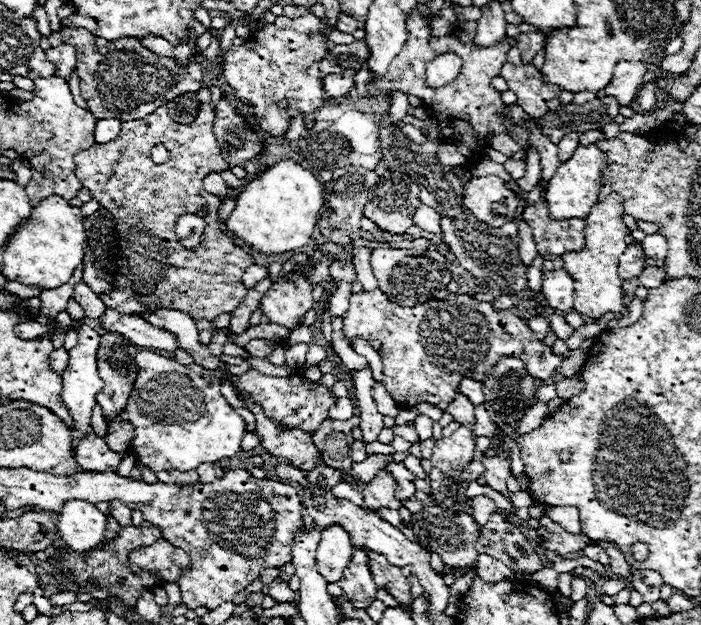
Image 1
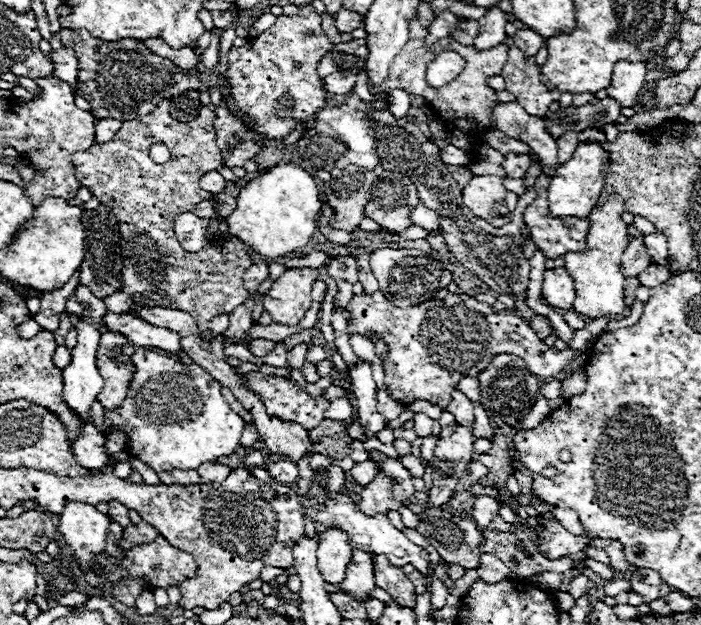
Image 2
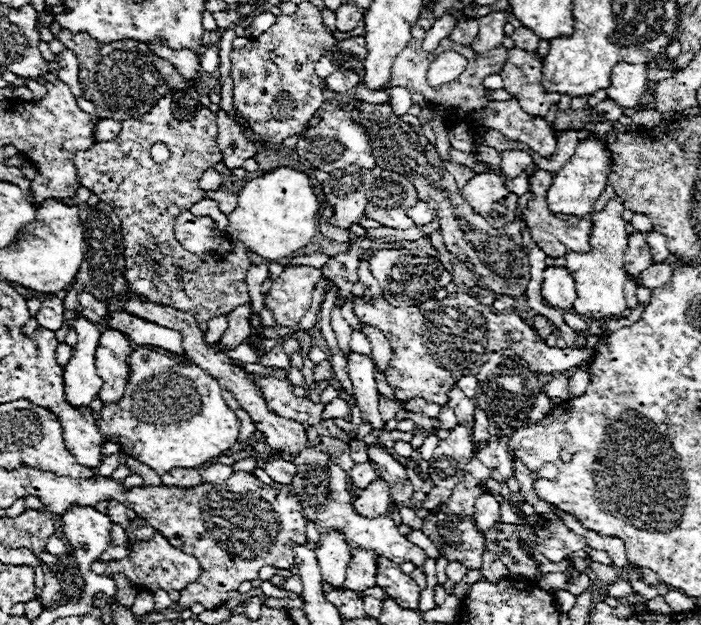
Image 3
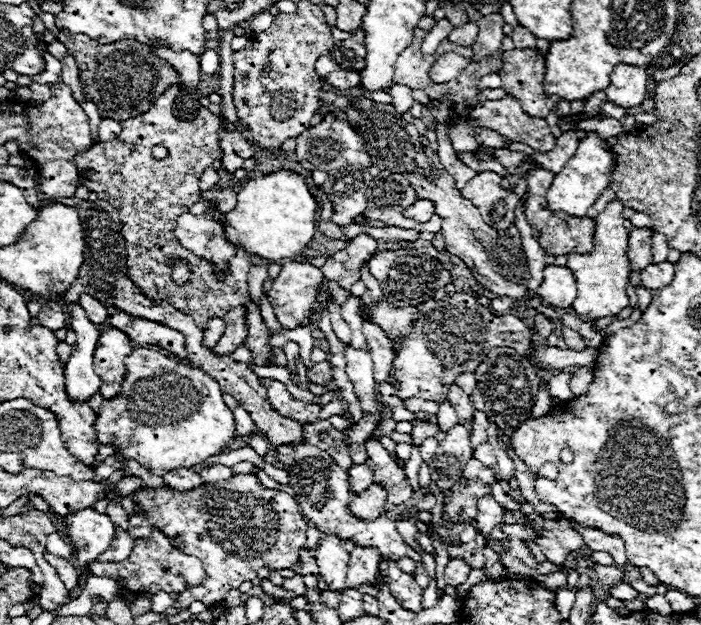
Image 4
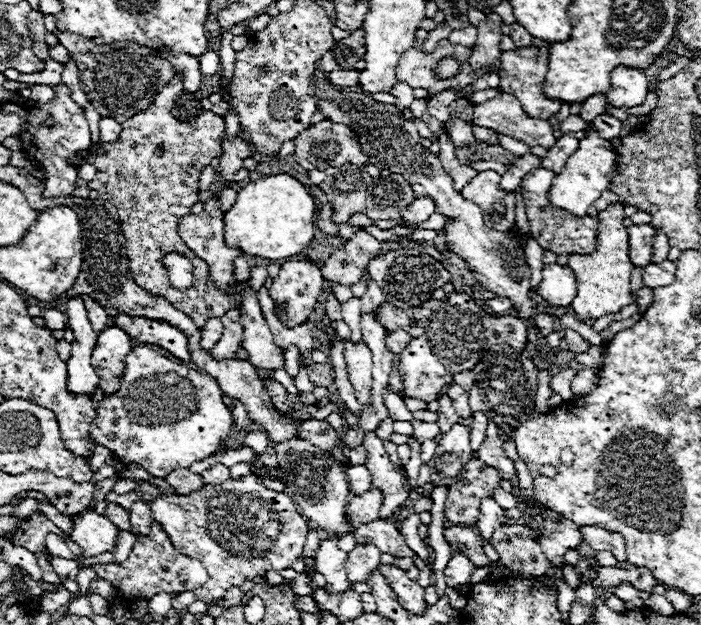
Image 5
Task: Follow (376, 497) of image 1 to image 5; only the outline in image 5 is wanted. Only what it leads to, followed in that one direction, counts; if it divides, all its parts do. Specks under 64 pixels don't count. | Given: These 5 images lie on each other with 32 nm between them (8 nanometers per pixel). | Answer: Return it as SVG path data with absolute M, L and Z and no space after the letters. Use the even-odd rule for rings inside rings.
M370 488L368 492L360 494L360 496L352 496L348 502L348 516L352 516L352 520L356 520L356 524L366 524L368 520L376 520L378 512L382 508L384 496L378 488Z

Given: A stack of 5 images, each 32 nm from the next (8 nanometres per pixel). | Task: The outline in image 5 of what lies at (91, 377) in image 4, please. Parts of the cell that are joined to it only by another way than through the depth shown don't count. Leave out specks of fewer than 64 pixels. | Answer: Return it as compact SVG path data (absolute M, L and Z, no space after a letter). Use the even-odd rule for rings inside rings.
M74 298L66 304L66 316L70 330L74 332L76 340L72 342L72 356L66 362L66 376L68 376L68 392L70 394L94 394L100 378L92 368L92 348L96 346L98 334L94 332L82 298Z

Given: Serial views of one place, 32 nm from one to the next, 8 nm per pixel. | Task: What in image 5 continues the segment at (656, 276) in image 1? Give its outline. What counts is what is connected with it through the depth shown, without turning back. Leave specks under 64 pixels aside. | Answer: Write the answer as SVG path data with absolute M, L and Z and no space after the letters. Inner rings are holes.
M664 260L660 264L648 264L642 272L642 280L644 286L648 288L658 288L658 286L666 286L672 284L674 280L674 270L676 270L676 262Z

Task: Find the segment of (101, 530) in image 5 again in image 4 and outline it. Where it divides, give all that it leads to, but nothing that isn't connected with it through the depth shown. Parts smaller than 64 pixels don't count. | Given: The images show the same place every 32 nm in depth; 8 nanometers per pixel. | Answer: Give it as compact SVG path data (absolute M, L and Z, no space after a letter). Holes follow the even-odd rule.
M94 508L76 510L66 514L66 538L76 546L76 562L80 570L88 570L88 564L106 552L114 538L114 524L106 514Z

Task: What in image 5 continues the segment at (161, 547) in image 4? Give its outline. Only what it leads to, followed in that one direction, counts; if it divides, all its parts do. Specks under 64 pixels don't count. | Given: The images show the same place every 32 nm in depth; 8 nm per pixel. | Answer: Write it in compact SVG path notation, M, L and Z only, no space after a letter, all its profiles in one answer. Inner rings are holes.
M154 522L148 536L136 538L136 544L126 562L120 564L94 564L98 577L112 582L118 590L116 600L134 604L138 598L152 598L158 592L186 592L188 588L198 588L208 580L208 572L196 558L182 556L166 536L166 532Z

